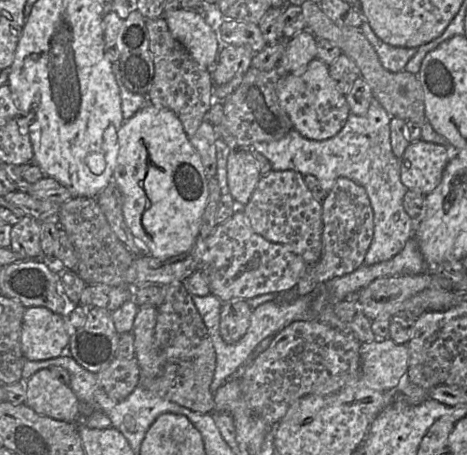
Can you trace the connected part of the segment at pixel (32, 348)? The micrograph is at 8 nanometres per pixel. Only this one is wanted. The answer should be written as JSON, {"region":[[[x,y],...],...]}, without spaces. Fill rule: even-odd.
{"region":[[[43,306],[26,308],[20,336],[23,357],[29,361],[60,357],[67,350],[71,333],[63,315]]]}

